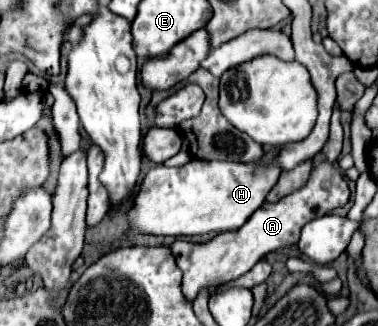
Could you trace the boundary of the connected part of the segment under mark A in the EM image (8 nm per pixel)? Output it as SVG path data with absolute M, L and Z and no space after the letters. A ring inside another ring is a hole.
M316 154L310 180L298 192L280 198L274 206L260 206L246 220L242 228L232 232L220 232L204 244L194 244L186 240L176 240L170 244L170 252L176 258L178 268L184 272L184 280L182 280L184 298L188 302L194 302L202 290L218 288L246 274L258 260L264 258L264 254L296 244L304 224L328 214L334 208L344 206L348 198L350 198L350 190L342 170L338 172L334 164L322 160L322 154Z

